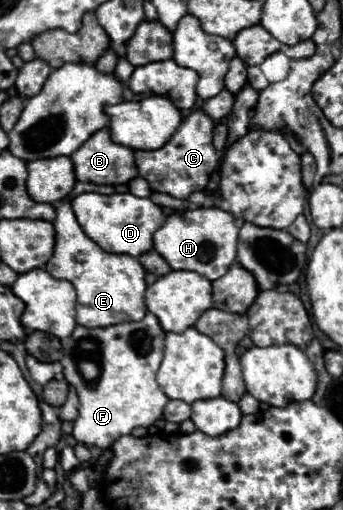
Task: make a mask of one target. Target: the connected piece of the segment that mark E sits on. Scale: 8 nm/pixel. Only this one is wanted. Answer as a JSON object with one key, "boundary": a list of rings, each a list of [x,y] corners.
{"boundary":[[[65,198],[57,206],[55,226],[55,250],[45,270],[57,278],[67,280],[77,290],[77,324],[85,328],[103,328],[121,322],[135,322],[147,314],[145,308],[145,270],[137,258],[129,254],[109,254],[97,246],[79,226],[71,200]]]}

